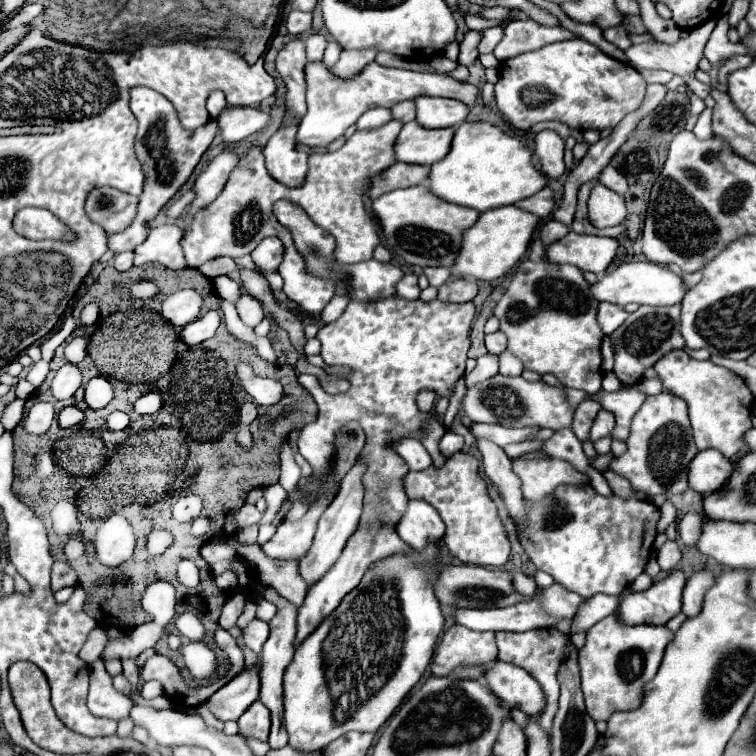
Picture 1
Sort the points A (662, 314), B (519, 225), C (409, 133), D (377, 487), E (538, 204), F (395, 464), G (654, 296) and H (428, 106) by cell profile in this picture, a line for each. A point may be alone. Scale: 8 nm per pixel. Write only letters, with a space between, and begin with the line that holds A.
A
B
C
D F
E
G
H

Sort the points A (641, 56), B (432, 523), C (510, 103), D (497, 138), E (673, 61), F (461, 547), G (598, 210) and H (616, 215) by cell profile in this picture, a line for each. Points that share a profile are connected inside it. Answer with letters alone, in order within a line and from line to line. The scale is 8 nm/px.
A E
B
C
D
F
G H

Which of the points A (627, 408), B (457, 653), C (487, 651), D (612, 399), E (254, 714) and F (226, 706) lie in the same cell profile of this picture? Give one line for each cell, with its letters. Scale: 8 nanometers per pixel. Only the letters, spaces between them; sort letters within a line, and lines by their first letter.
A D
B C
E
F

